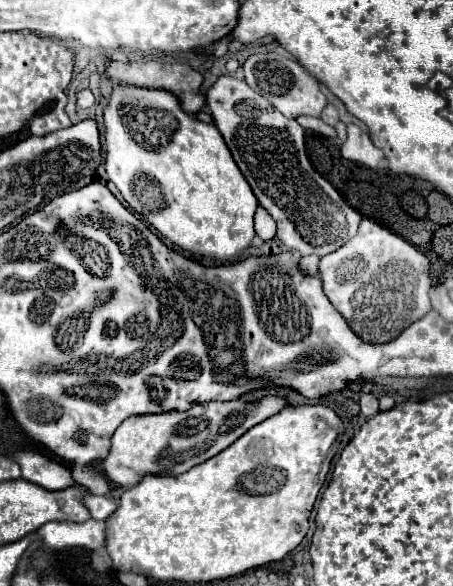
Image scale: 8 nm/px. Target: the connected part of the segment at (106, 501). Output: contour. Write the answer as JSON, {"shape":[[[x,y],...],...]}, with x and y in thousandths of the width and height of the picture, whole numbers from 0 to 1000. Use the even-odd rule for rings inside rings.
{"shape":[[[199,846],[199,850],[190,850],[190,863],[194,863],[203,884],[234,887],[256,870],[260,860],[243,846]]]}

